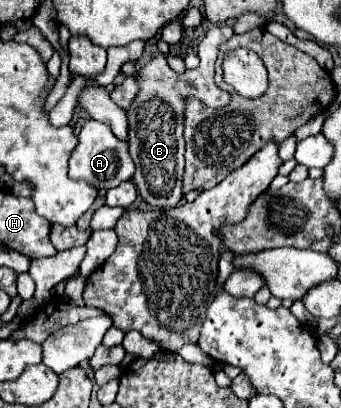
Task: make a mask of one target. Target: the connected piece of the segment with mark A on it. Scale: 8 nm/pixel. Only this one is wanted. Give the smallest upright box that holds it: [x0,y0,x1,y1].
[68,120,134,190]

